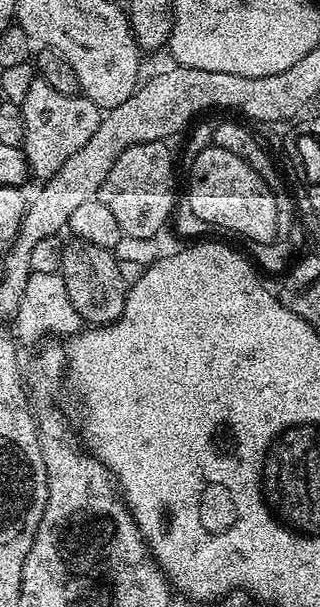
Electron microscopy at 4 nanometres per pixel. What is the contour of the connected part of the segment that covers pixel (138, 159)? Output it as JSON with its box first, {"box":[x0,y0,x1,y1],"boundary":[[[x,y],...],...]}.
{"box":[99,141,177,241],"boundary":[[[163,141],[139,143],[135,147],[127,147],[113,166],[107,171],[107,177],[101,184],[99,199],[103,207],[108,207],[119,223],[122,234],[133,241],[149,241],[165,224],[170,224],[175,213],[173,204],[177,201],[177,173],[173,170],[173,153],[170,146]]]}

